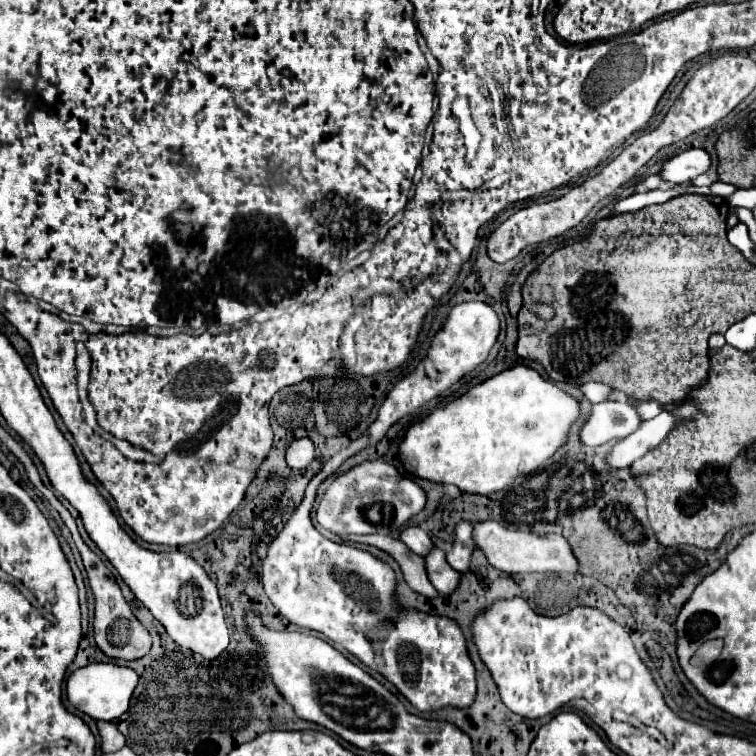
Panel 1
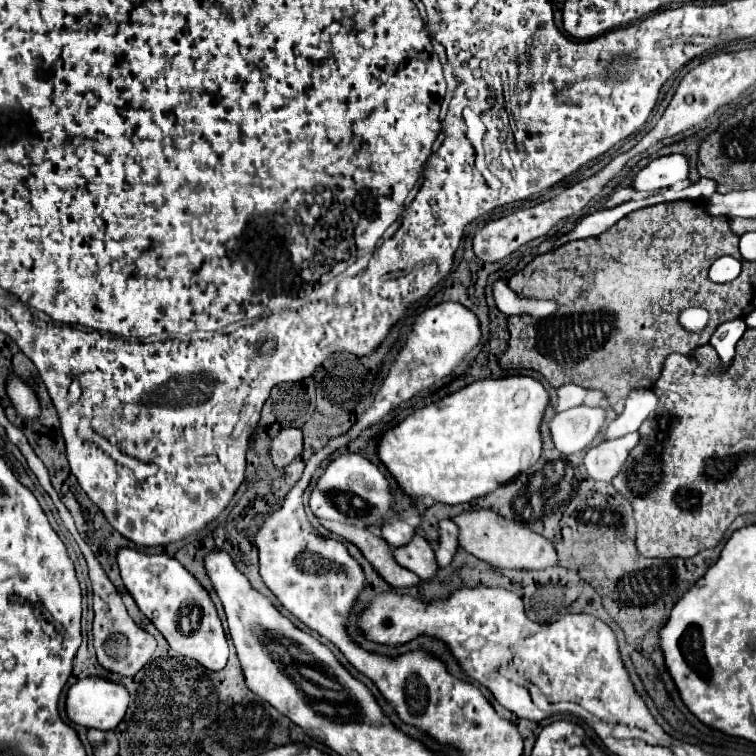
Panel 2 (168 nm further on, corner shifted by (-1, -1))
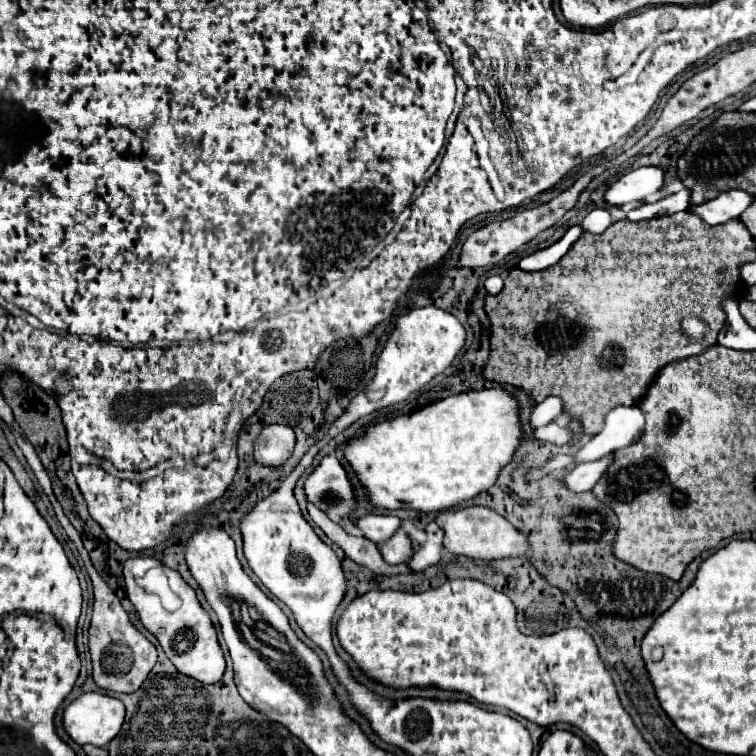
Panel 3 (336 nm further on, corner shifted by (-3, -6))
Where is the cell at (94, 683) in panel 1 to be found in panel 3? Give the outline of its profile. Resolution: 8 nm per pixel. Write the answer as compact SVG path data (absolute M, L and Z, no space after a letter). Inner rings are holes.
M84 693L64 709L64 729L72 741L106 747L124 723L124 703L104 693Z

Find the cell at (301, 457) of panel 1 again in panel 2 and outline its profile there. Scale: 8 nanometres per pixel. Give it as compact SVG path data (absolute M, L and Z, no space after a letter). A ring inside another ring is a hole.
M282 428L270 442L270 458L276 468L288 466L302 454L302 432L298 428Z

